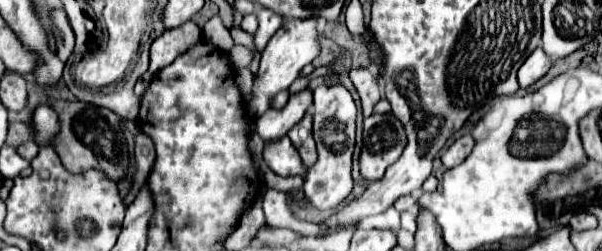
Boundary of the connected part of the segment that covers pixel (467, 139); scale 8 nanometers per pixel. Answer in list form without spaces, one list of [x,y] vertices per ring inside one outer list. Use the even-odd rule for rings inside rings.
[[[465,134],[465,136],[457,138],[445,150],[445,154],[441,156],[441,162],[443,162],[445,168],[455,168],[455,166],[459,166],[471,154],[471,150],[473,150],[473,136],[471,134]]]

